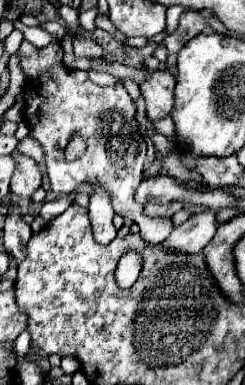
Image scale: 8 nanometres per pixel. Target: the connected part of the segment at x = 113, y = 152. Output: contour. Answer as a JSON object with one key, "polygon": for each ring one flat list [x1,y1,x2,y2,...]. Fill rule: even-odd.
{"polygon":[[55,65,49,73,43,73,41,77,27,81,25,83,25,93,27,93,27,109,25,109,25,119,29,121,31,127,31,135,43,145,45,151,45,159,47,159,47,175,51,179,51,189,55,193,71,193,77,189,79,183,87,181,95,181,99,179,105,189,113,195,113,207,115,213,121,217,127,217,131,221,135,221,141,227,141,237,149,243,161,243,165,241,165,237,169,237,171,229,175,227,171,219,167,217,147,217,143,213,143,207,139,203,135,203,133,195,131,195,131,171,143,171,143,161,145,161,145,153,147,153,147,145,139,133,137,121,135,121,135,103,131,101,127,89,123,85,109,85,109,87,99,87,95,83,89,81,85,71,79,69,69,69,65,65],[73,131,79,131,85,141,87,141,87,151,85,155,75,161,75,163,67,163,63,157,67,139]]}

